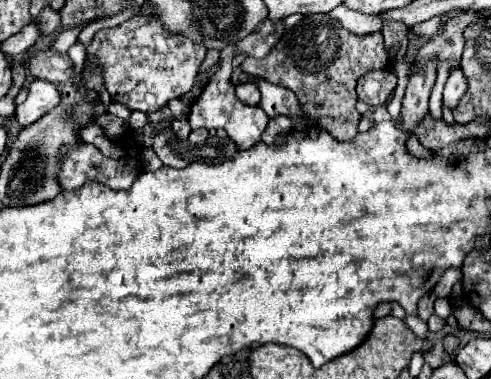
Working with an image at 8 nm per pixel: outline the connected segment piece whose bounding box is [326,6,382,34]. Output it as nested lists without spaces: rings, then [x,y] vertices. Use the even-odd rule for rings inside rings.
[[[338,6],[332,12],[328,12],[326,16],[332,16],[334,20],[338,20],[342,26],[346,26],[350,32],[356,34],[370,34],[376,30],[382,30],[382,22],[378,16],[374,14],[360,14],[360,12],[352,12],[346,6]]]

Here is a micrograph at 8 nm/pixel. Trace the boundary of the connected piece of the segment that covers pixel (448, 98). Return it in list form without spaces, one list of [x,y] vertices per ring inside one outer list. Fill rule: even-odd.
[[[456,68],[454,74],[448,76],[446,80],[446,88],[444,88],[444,106],[454,110],[462,98],[462,94],[466,92],[466,82],[464,82],[464,76],[462,76],[462,70]]]

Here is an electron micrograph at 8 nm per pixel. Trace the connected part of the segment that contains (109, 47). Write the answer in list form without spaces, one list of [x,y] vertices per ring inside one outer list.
[[[138,14],[120,26],[100,30],[92,44],[86,48],[86,66],[104,66],[104,84],[112,100],[126,104],[130,110],[150,114],[164,106],[168,100],[178,98],[192,88],[204,56],[206,50],[202,44],[196,44],[180,34],[170,34],[162,30],[158,20],[150,20]]]

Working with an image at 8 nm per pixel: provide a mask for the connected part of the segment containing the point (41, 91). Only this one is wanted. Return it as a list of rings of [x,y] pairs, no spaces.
[[[32,80],[30,94],[24,104],[16,108],[18,122],[22,126],[30,126],[40,120],[46,112],[50,112],[60,102],[60,90],[56,84],[48,84],[48,80]]]

